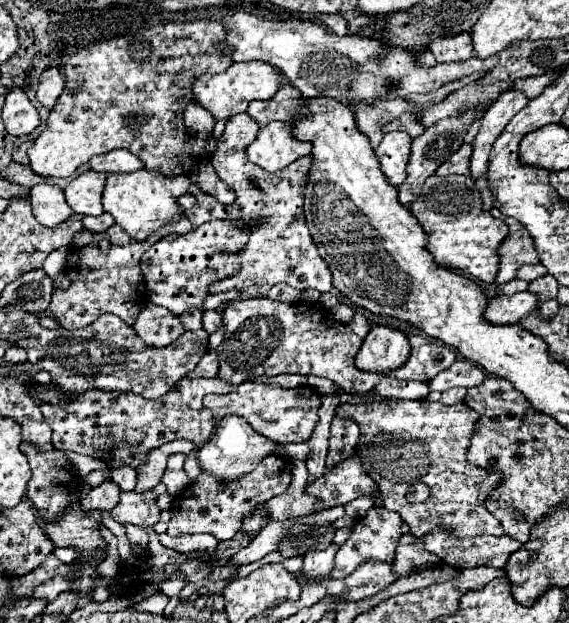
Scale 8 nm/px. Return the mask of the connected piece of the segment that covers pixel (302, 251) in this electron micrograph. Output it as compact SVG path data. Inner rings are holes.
M247 114L231 116L219 146L211 156L211 164L215 168L217 178L237 194L233 204L217 202L211 194L203 192L197 184L191 184L189 188L189 192L197 198L197 204L191 210L185 210L185 216L189 218L193 228L213 218L245 222L245 226L249 226L247 232L249 242L245 244L243 250L237 252L241 262L239 272L209 284L209 294L237 290L241 298L257 298L257 296L265 296L271 286L281 282L297 290L315 288L319 292L329 292L333 288L333 276L329 266L321 260L317 252L317 246L309 234L305 212L303 212L303 194L311 168L311 156L299 158L289 168L279 170L277 174L269 174L259 166L255 166L253 162L249 162L245 154L247 146L251 144L251 138L255 138L257 132L259 126Z

